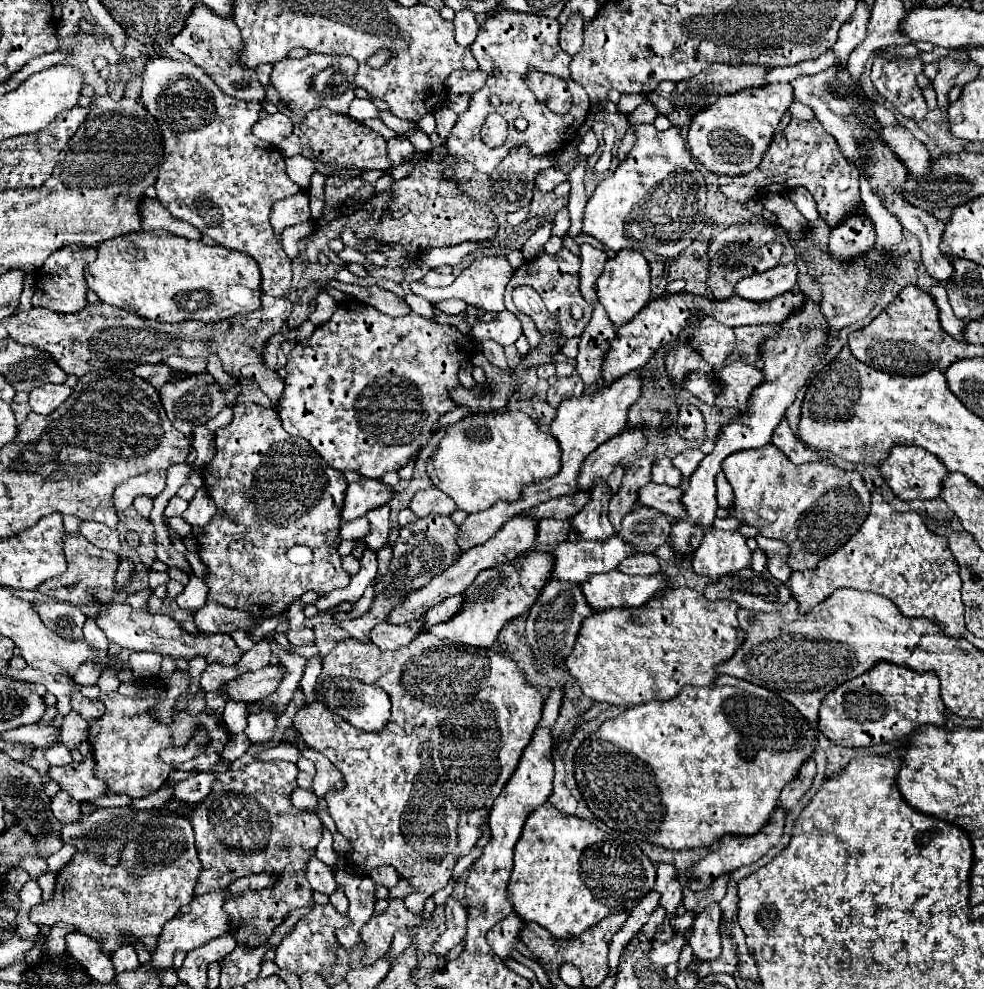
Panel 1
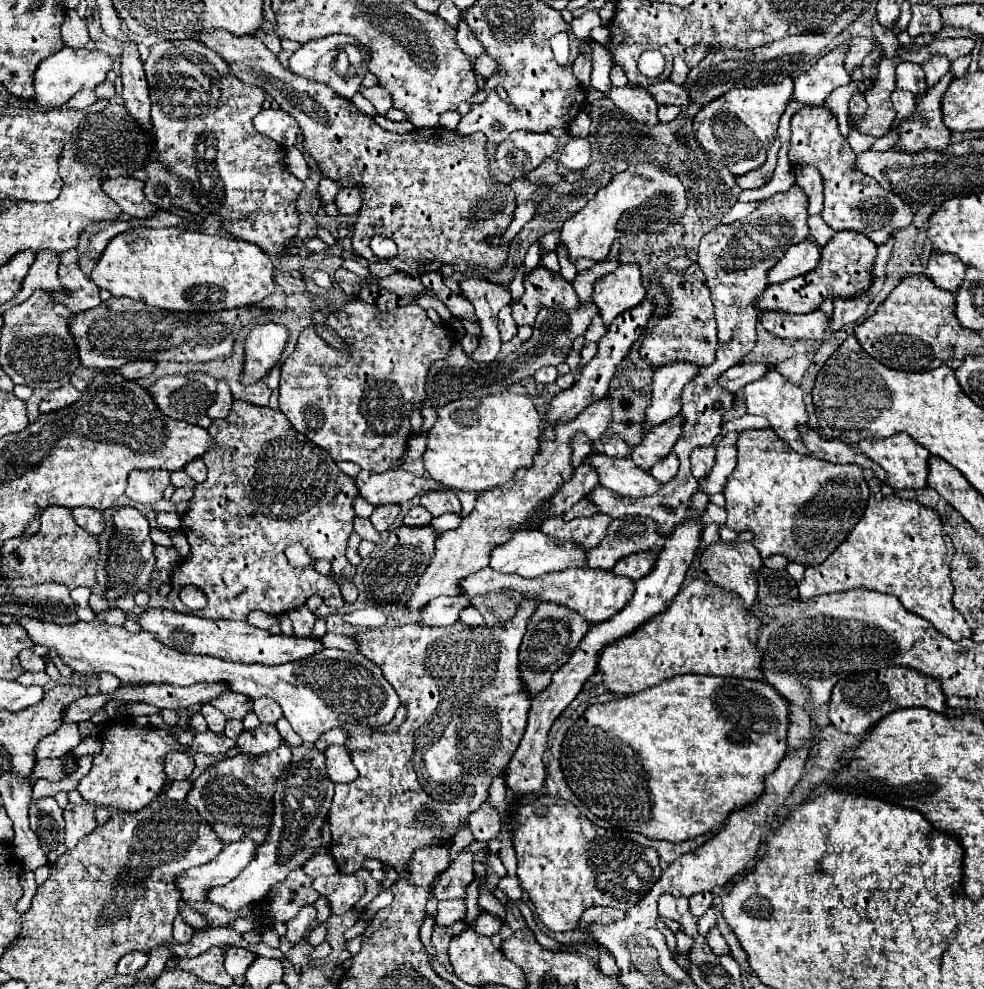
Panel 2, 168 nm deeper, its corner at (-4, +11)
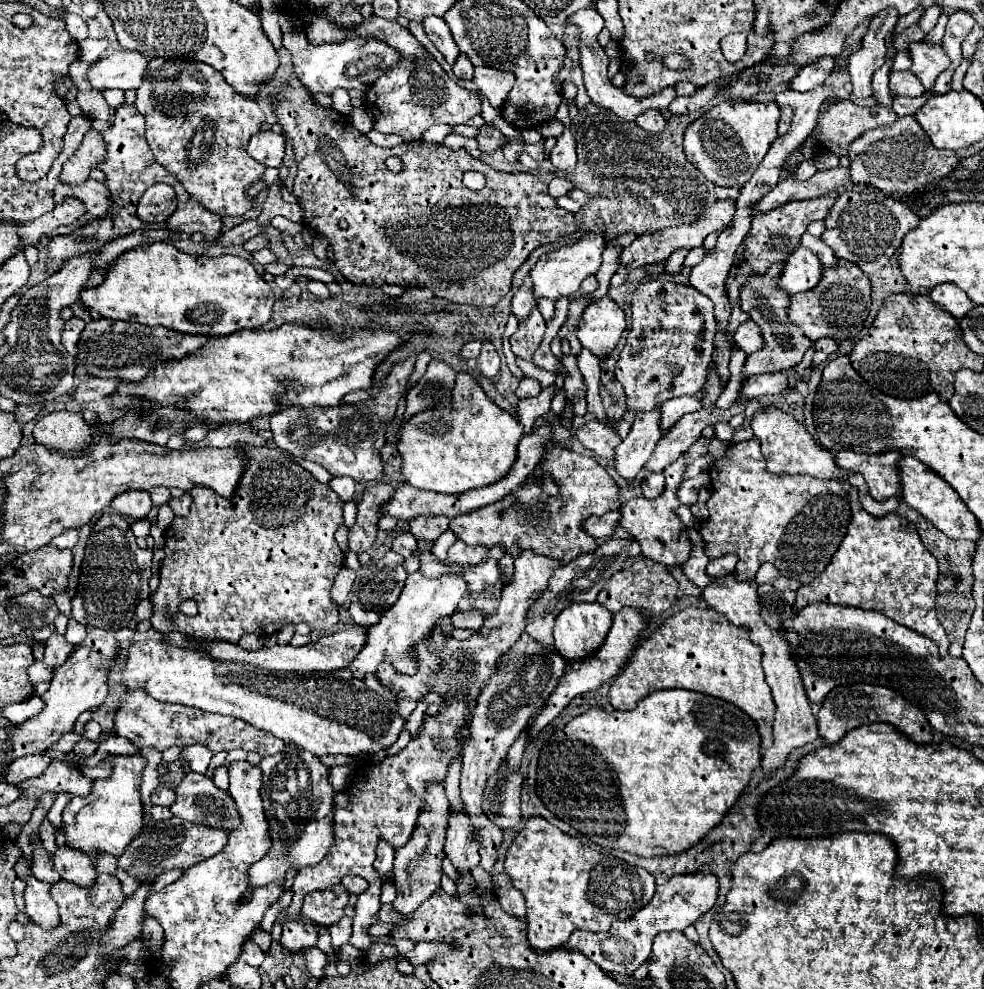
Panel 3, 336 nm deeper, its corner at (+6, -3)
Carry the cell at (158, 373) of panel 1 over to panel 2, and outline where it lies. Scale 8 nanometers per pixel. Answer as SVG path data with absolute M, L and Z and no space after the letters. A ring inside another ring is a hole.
M136 360L136 362L128 362L126 366L120 366L116 370L116 374L122 374L122 378L126 378L126 380L138 380L138 378L144 378L144 376L152 374L154 368L156 368L156 362Z

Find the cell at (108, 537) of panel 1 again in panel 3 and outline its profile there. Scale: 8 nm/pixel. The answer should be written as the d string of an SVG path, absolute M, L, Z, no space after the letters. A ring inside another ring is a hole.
M70 528L70 530L64 530L60 536L56 536L50 544L56 548L74 548L76 542L78 542L78 530Z

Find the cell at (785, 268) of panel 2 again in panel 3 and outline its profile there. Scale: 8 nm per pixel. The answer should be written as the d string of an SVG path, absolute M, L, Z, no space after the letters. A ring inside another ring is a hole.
M804 246L796 248L792 256L784 262L782 274L778 278L778 286L788 292L808 292L812 290L822 278L822 264L816 254Z

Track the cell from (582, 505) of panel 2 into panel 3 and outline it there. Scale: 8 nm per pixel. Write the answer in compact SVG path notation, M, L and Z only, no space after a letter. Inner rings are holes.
M606 512L604 516L590 516L582 522L582 528L588 536L592 538L608 538L614 534L614 528L618 526L618 518L620 518L620 512Z

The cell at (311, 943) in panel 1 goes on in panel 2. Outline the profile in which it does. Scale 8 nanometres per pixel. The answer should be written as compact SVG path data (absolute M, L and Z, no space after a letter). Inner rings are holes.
M304 906L290 922L288 922L288 932L286 932L286 940L292 944L298 944L302 940L302 934L306 932L306 928L316 920L316 908L314 906Z

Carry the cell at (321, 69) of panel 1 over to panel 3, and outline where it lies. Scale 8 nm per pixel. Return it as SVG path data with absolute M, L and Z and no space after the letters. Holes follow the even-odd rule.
M286 14L280 16L280 28L284 34L284 48L292 54L292 72L312 94L322 92L330 96L338 88L366 90L372 84L372 80L376 80L380 72L384 72L384 68L390 68L398 60L396 50L388 48L384 42L376 38L354 38L342 44L314 46L306 40L302 26Z

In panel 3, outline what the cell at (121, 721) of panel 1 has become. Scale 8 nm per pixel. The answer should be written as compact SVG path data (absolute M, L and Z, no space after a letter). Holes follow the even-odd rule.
M140 754L136 756L108 756L112 762L112 776L106 780L94 780L92 792L84 798L72 798L64 808L64 832L66 842L72 848L94 856L96 852L108 852L112 856L120 856L130 840L144 826L144 802L140 798L142 772L148 766L148 760Z

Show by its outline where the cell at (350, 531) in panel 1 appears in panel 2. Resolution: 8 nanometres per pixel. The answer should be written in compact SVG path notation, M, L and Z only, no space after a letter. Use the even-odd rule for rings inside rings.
M358 496L354 500L354 510L356 510L356 516L370 516L374 511L374 506L367 502L362 496Z

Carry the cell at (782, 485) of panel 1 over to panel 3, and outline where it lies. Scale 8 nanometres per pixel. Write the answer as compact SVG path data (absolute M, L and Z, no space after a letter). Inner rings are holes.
M752 438L748 442L732 444L726 458L714 462L710 470L712 496L706 502L710 518L700 524L698 532L706 542L708 558L718 558L722 554L736 554L736 576L738 580L754 580L756 570L764 562L772 562L784 576L794 578L802 584L810 584L832 560L840 542L846 536L846 528L852 520L850 498L838 480L822 480L806 474L772 474L766 468L766 460L760 452L760 440Z

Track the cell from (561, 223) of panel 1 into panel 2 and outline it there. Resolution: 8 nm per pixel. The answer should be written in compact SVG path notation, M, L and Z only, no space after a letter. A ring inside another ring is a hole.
M550 232L550 234L542 236L538 244L540 244L540 254L544 254L544 252L550 252L550 250L554 250L554 248L558 246L558 232Z

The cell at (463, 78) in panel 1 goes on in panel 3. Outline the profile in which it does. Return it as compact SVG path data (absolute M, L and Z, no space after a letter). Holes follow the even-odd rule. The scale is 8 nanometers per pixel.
M474 68L474 82L478 90L490 100L490 104L494 108L500 108L514 84L514 76L508 72L498 72L494 68Z

